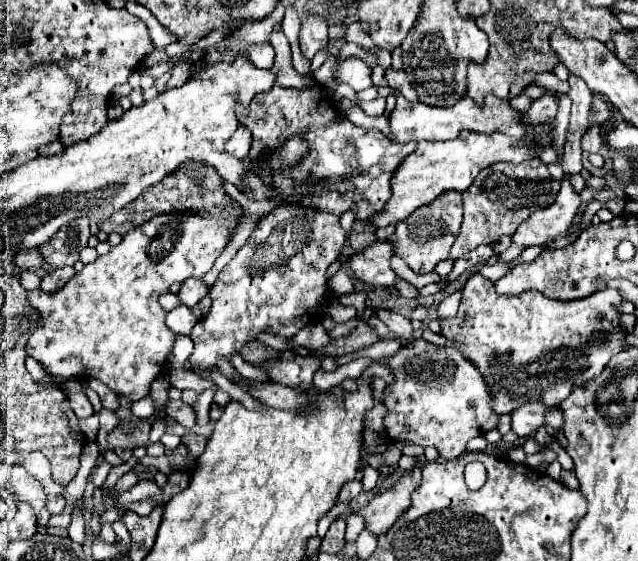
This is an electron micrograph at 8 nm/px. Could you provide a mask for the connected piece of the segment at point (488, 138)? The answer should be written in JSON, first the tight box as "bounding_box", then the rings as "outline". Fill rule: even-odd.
{"bounding_box":[365,131,553,229],"outline":[[[463,131],[459,137],[441,141],[441,143],[439,141],[421,141],[421,145],[417,145],[415,153],[405,157],[405,161],[401,163],[401,169],[397,169],[397,173],[393,175],[393,197],[389,199],[389,205],[385,205],[385,209],[381,209],[381,213],[377,213],[377,217],[369,217],[369,221],[365,221],[365,223],[373,225],[375,229],[395,225],[397,221],[409,217],[417,207],[427,205],[441,193],[467,189],[473,183],[473,179],[477,177],[477,173],[493,163],[499,163],[499,161],[521,163],[525,159],[535,159],[535,151],[527,147],[531,141],[537,141],[543,147],[549,147],[553,141],[553,133],[541,135],[537,139],[525,137],[525,139],[517,141],[515,137],[507,137],[505,133],[487,135],[487,133]]]}

